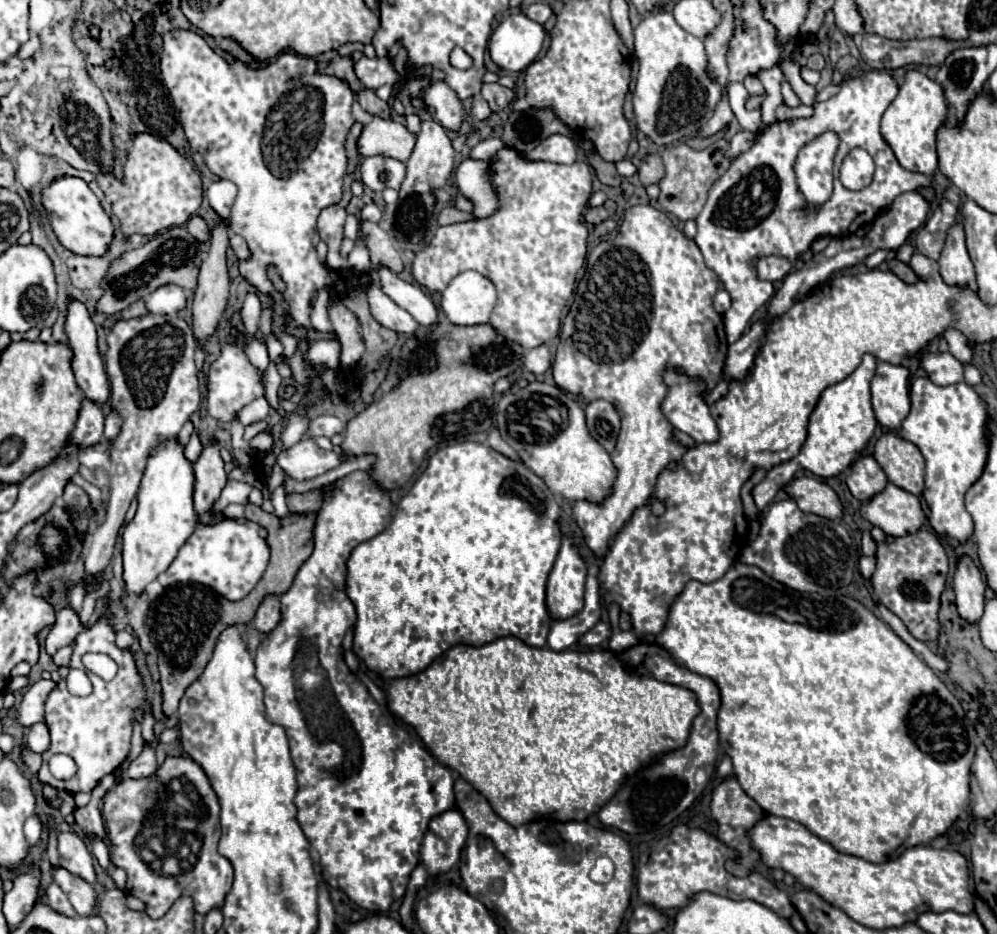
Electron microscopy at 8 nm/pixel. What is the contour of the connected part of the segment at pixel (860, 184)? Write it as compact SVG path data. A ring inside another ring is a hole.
M854 148L844 158L840 168L840 181L850 190L857 191L872 183L875 163L865 149Z

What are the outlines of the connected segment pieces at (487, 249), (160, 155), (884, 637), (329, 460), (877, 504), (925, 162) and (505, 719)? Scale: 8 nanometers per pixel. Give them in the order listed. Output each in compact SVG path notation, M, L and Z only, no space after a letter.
M502 147L490 159L490 179L498 197L498 209L486 219L472 219L438 227L432 241L416 253L412 275L424 289L436 293L444 291L448 281L464 269L482 273L494 283L498 291L498 303L490 315L490 325L494 327L494 331L524 349L534 349L558 335L562 309L566 307L574 291L576 273L586 259L588 229L582 217L593 192L592 174L585 162L554 165L548 161L528 161L514 147Z
M152 133L134 135L126 155L122 179L118 179L112 171L100 171L96 175L96 181L106 195L118 193L118 199L112 203L112 211L120 221L124 237L130 237L134 233L154 237L164 229L184 225L192 215L196 215L202 203L200 173L180 151Z
M734 563L722 579L714 583L690 581L682 593L674 599L668 611L664 629L656 635L656 643L664 647L678 665L692 673L712 679L720 689L720 709L718 709L718 741L722 751L732 759L734 775L746 795L750 795L766 813L776 817L786 817L802 823L808 831L814 831L820 839L826 839L836 851L856 855L860 859L880 863L888 857L900 855L904 849L914 845L926 845L940 837L964 811L970 787L968 771L976 753L972 735L966 731L968 719L958 699L948 691L948 687L936 677L936 673L914 655L914 651L870 609L850 597L824 599L818 593L806 593L788 589L786 585L770 579L764 571L754 565Z
M306 439L292 449L282 451L276 461L286 477L306 481L338 467L342 463L342 455L336 451L324 451L312 439Z
M888 483L884 491L862 503L862 517L874 527L880 527L886 535L902 537L922 527L924 513L916 495Z
M910 71L906 75L906 81L900 85L898 97L890 103L886 109L886 115L882 117L882 137L892 147L898 163L912 171L934 177L938 169L938 153L936 153L936 137L938 129L948 119L948 107L942 95L942 87L922 75L920 71Z
M502 637L492 643L486 643L482 647L472 645L454 645L448 651L444 651L430 667L420 671L418 675L394 679L386 685L386 709L388 713L396 715L396 719L404 725L412 725L416 735L422 739L424 747L446 767L456 771L462 779L466 779L478 793L482 793L490 807L496 811L498 817L502 817L512 827L520 827L528 821L534 821L538 817L550 815L556 821L584 821L588 815L596 813L624 783L628 775L638 771L644 763L652 763L654 757L674 751L678 747L684 747L692 719L700 713L700 707L696 703L696 695L688 689L660 683L652 677L636 677L630 675L618 657L612 651L550 651L550 649L538 649L530 647L518 637Z

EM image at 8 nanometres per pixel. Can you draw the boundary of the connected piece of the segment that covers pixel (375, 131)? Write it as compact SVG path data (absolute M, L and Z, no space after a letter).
M372 117L360 133L358 139L358 153L362 157L370 155L382 155L382 157L392 157L398 161L408 161L412 155L416 137L402 125L392 119L382 119L382 117Z

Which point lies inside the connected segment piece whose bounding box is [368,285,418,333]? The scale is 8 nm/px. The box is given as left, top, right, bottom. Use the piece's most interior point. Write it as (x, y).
(384, 310)

